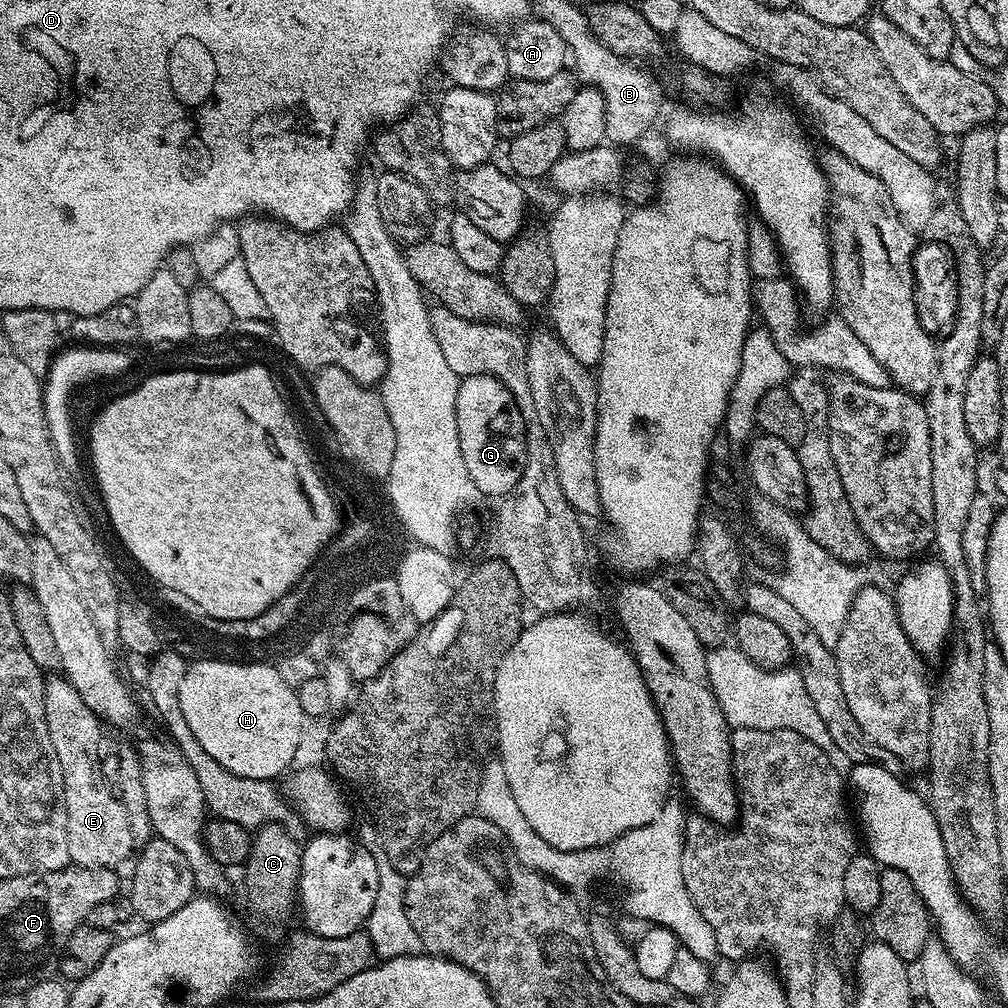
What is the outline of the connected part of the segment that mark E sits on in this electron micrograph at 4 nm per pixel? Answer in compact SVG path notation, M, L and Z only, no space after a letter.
M52 674L45 679L44 709L46 710L46 730L50 730L50 742L54 742L54 754L58 754L58 766L62 766L62 782L64 783L64 797L66 798L66 846L68 847L69 861L81 868L95 868L97 870L115 869L117 867L115 864L120 864L128 855L130 855L129 857L133 855L134 845L130 838L130 826L126 823L126 810L122 810L120 797L110 787L109 781L108 784L104 781L104 772L100 769L100 727L102 727L102 721L99 716L95 716L92 713L90 706L86 706L86 702L82 702L78 690L74 690L74 686L67 676L63 674Z

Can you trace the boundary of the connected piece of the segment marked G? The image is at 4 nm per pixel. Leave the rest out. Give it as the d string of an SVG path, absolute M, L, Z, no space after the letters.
M466 376L461 379L456 395L460 457L466 462L466 470L472 479L472 487L477 493L485 492L488 496L503 498L520 480L526 455L526 423L524 424L524 420L520 416L523 416L522 409L516 405L516 400L510 394L510 390L506 390L506 386L498 378Z

